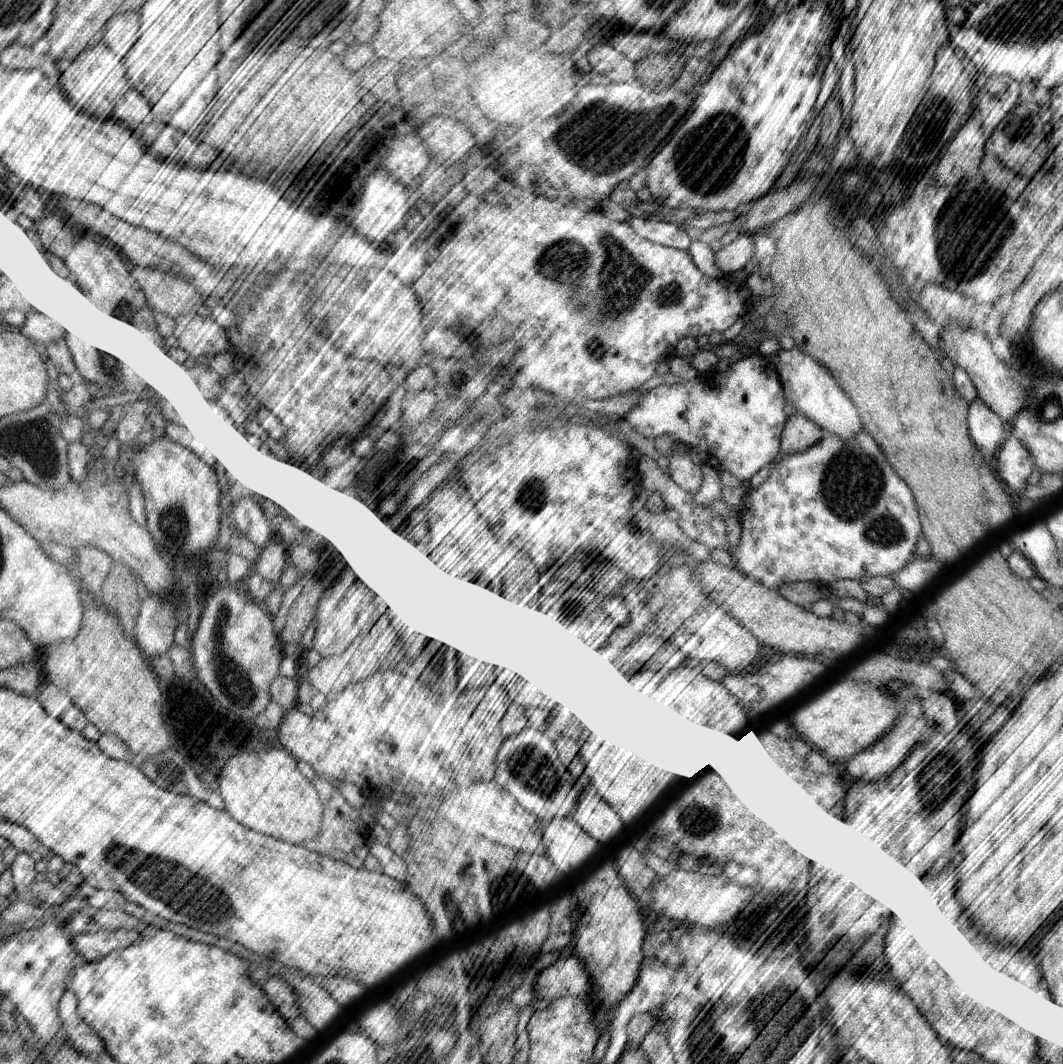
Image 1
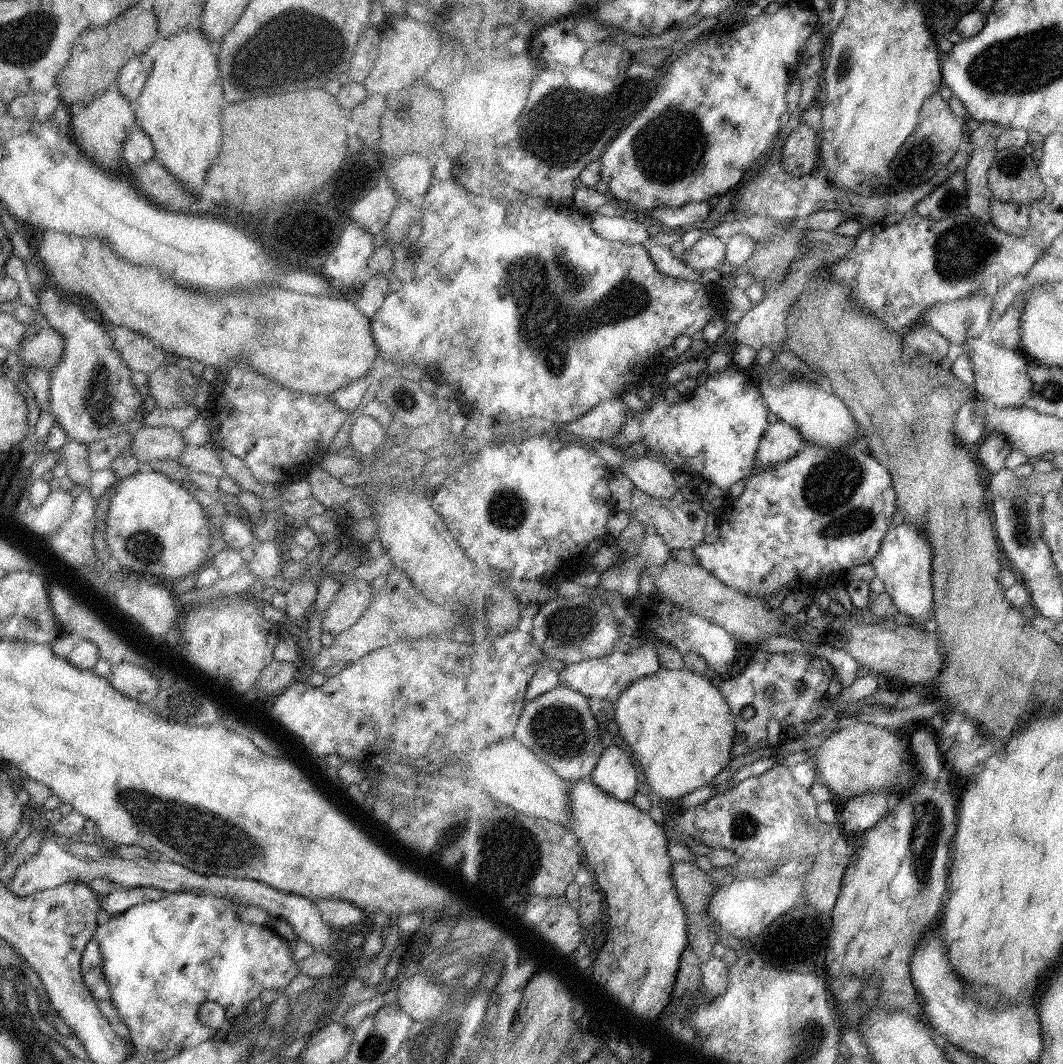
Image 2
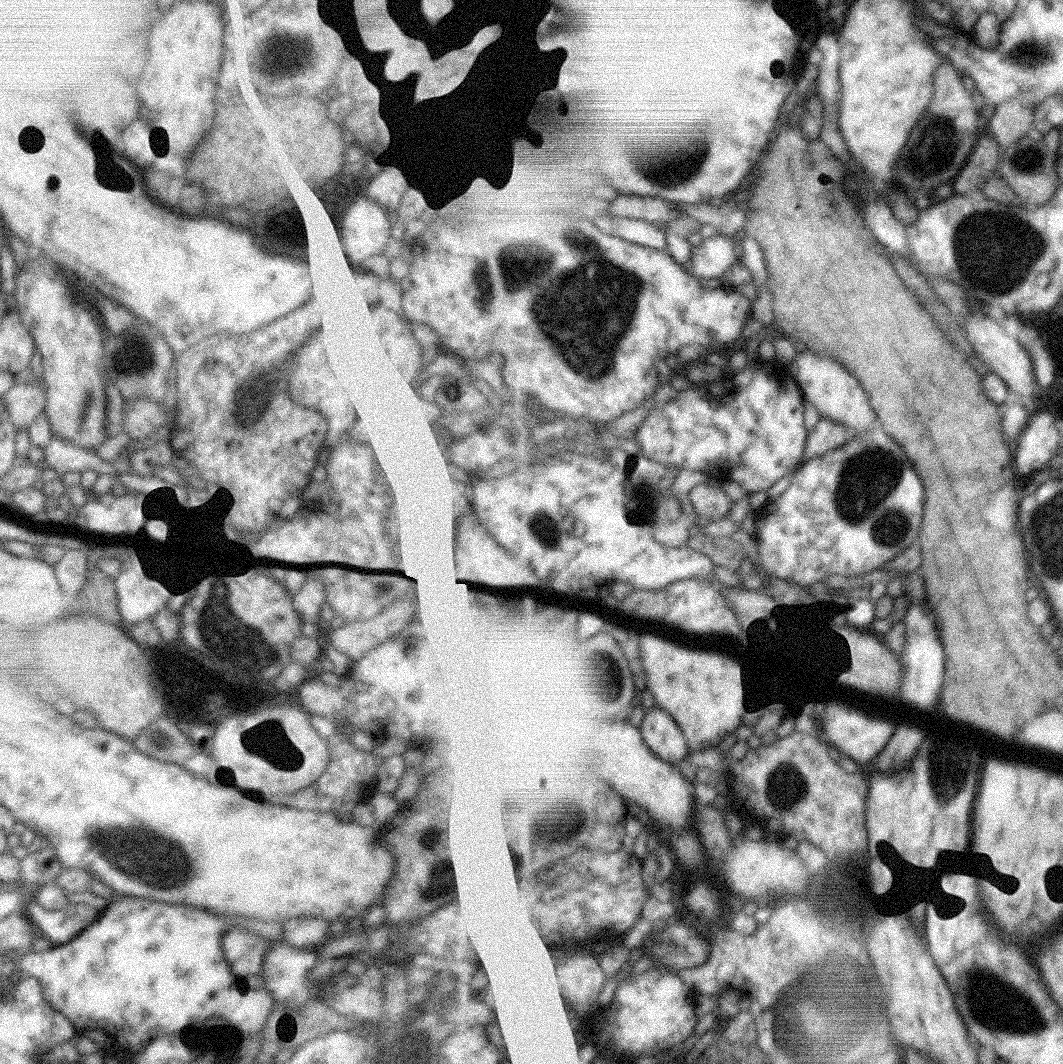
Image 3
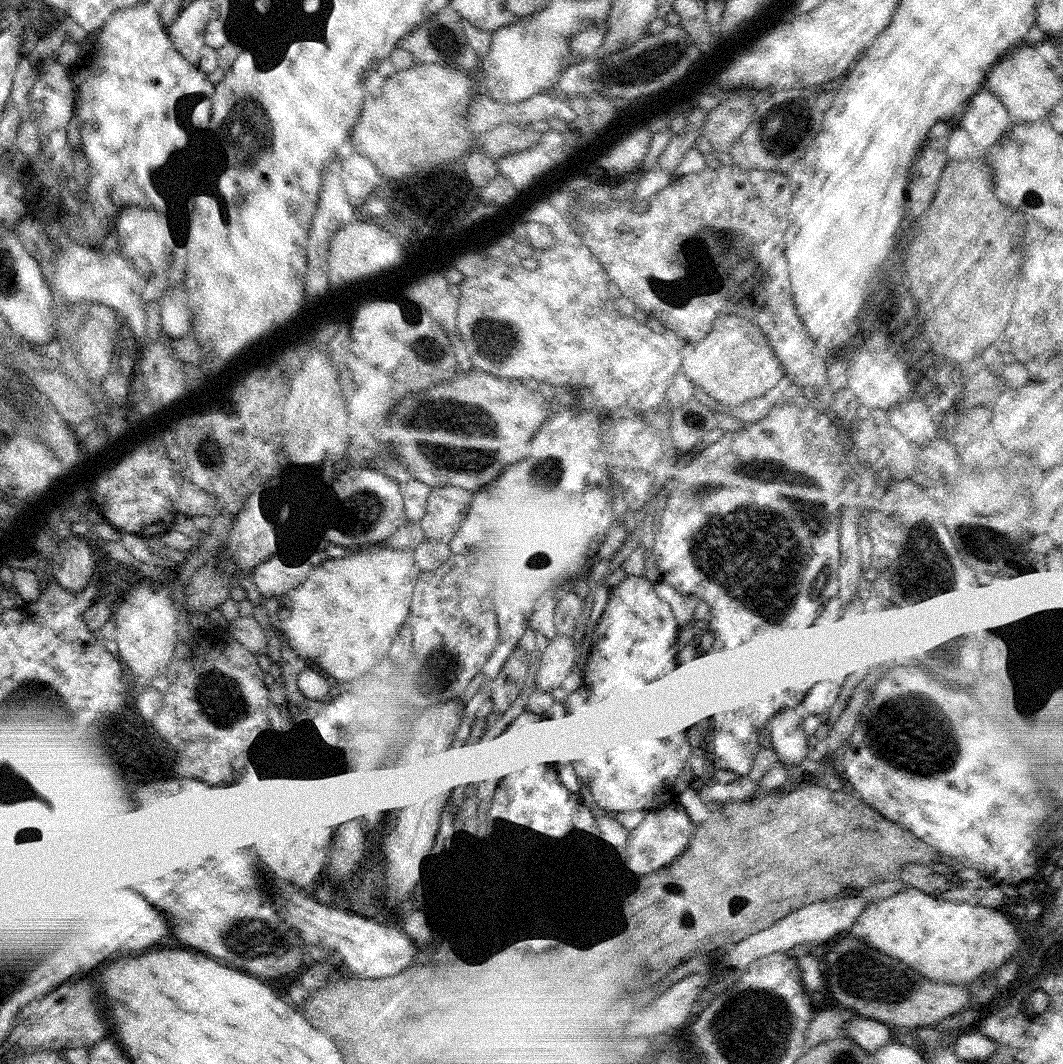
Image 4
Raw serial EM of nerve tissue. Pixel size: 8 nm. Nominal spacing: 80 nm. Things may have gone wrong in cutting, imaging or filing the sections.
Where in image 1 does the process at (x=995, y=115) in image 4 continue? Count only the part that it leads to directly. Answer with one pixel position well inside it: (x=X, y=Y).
(x=131, y=109)

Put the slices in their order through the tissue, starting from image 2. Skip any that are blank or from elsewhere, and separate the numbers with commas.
2, 1, 3, 4

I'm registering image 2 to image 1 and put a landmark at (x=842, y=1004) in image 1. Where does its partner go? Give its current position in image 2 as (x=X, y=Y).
(x=862, y=1017)

